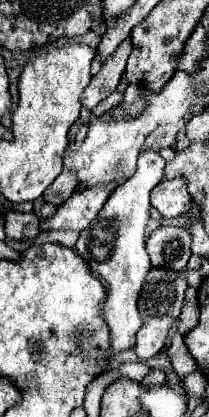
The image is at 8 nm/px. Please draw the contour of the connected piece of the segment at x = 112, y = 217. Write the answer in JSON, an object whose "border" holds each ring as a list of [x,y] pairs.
{"border":[[[146,149],[138,157],[138,169],[136,173],[122,185],[114,189],[114,193],[108,197],[104,207],[100,209],[98,217],[80,231],[80,237],[76,241],[78,255],[92,267],[92,271],[98,275],[100,281],[106,283],[106,301],[102,307],[102,317],[110,327],[110,355],[120,353],[128,347],[134,347],[136,333],[142,327],[142,319],[138,313],[138,295],[144,285],[144,277],[150,271],[150,257],[144,249],[144,229],[150,219],[150,191],[164,179],[164,167],[166,159],[154,151]]]}

